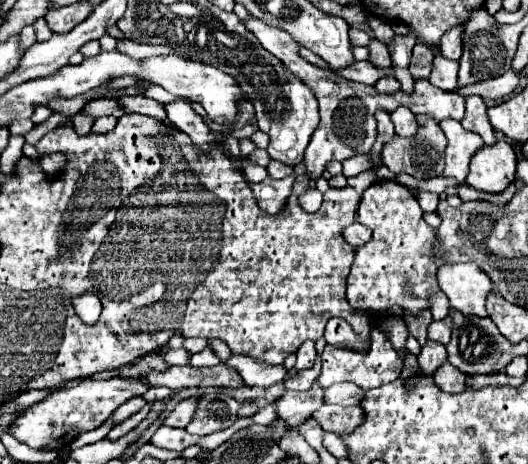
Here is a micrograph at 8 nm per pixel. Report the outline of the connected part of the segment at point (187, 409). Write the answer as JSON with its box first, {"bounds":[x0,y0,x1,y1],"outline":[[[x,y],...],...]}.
{"bounds":[164,396,200,428],"outline":[[[192,396],[192,398],[178,402],[174,412],[170,412],[170,416],[164,420],[164,424],[170,428],[186,428],[194,418],[198,402],[200,402],[200,396]]]}

